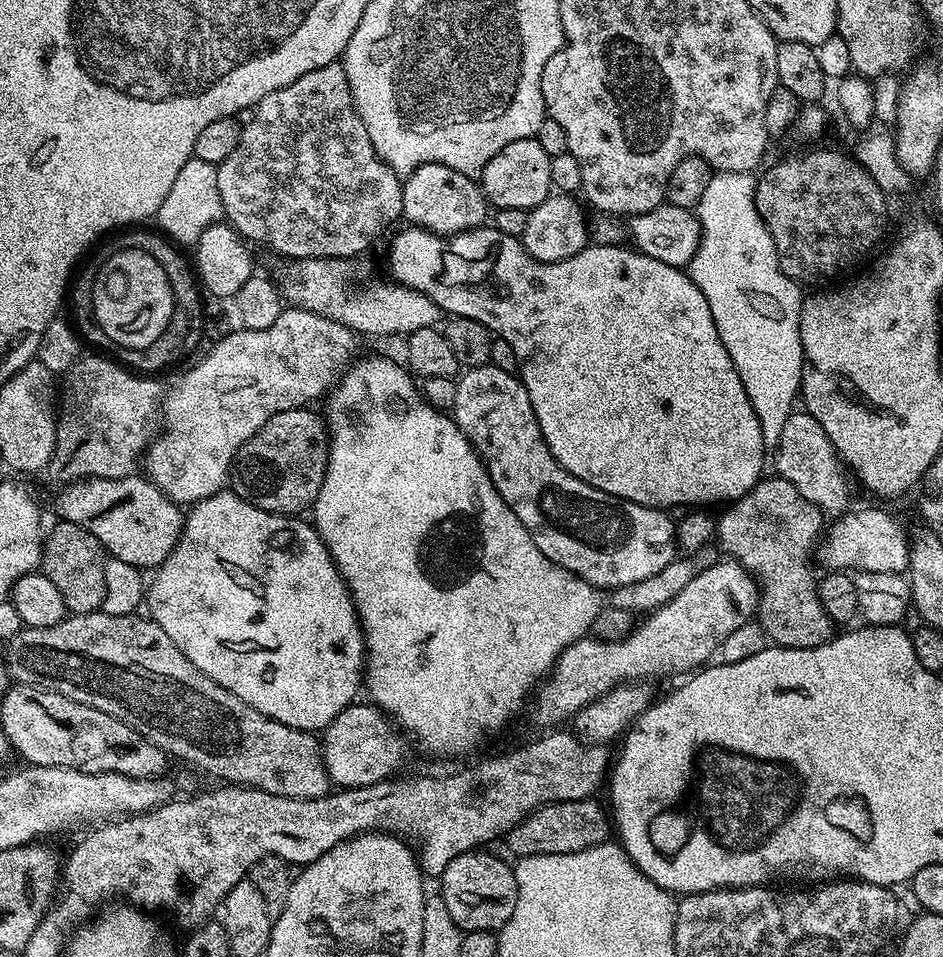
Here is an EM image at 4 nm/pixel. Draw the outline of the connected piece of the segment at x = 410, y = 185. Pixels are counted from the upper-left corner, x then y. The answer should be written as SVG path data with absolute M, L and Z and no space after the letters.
M423 164L407 173L402 183L403 219L409 225L424 228L427 232L437 232L447 238L481 227L487 221L484 220L487 216L489 219L490 205L484 199L484 189L473 177L458 170L450 170L450 166Z

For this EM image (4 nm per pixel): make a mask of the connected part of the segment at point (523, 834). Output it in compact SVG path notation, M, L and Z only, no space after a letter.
M596 798L567 800L543 804L541 808L534 809L525 820L514 825L506 834L508 848L513 852L513 857L574 854L599 844L609 843L614 825L610 819L609 809L603 803L600 805L598 801Z

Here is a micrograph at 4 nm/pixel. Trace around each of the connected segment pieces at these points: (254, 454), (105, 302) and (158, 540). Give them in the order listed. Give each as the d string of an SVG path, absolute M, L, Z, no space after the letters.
M311 407L282 410L282 414L274 414L254 438L250 438L238 450L232 459L230 473L230 491L238 498L250 502L267 512L279 516L295 516L307 513L318 498L318 490L322 490L322 482L328 465L328 437L322 416L319 411L311 412Z
M122 248L113 251L107 260L99 265L94 277L92 286L92 309L96 315L98 326L102 326L104 333L108 335L109 341L113 345L121 344L121 349L145 348L166 330L166 322L170 322L174 311L174 301L170 282L166 278L166 270L150 258L148 252L143 252L137 248Z
M140 474L122 478L77 480L75 484L63 485L57 492L60 493L56 496L56 512L60 520L70 522L74 526L82 526L82 530L98 538L98 542L111 559L130 562L130 566L141 570L159 568L160 563L174 550L184 529L185 513L181 505L174 503L166 494L162 494L157 484L153 484L151 480Z

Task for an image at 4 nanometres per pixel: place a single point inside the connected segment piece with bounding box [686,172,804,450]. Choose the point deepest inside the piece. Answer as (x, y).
(756, 306)

